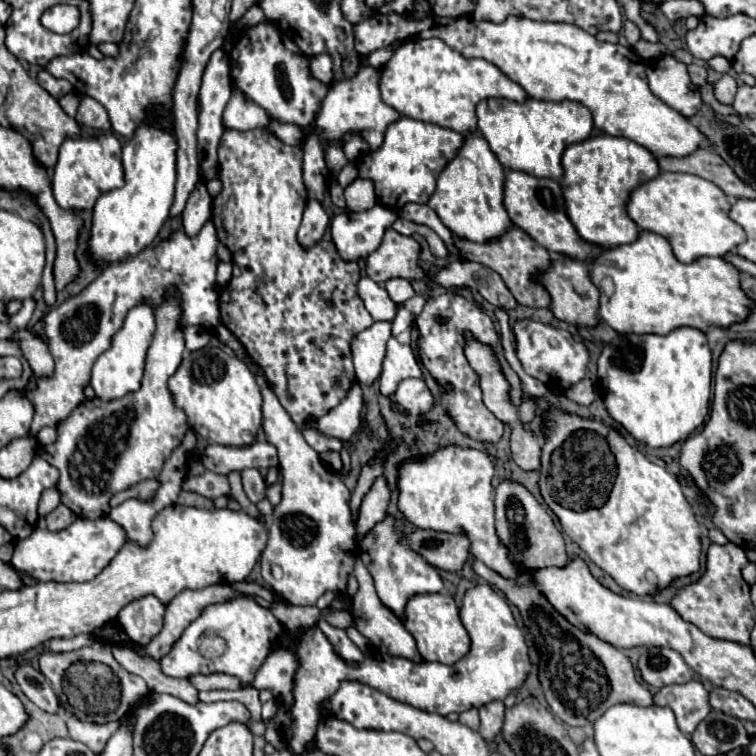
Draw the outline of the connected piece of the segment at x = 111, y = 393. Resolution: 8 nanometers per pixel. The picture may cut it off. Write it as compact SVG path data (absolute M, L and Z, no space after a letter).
M143 301L139 305L135 305L127 317L123 327L113 335L111 347L99 355L99 359L93 365L91 371L91 387L95 391L95 395L103 401L111 401L111 399L119 399L127 393L133 393L141 387L141 379L143 379L143 367L145 367L145 355L147 349L151 345L155 333L155 319L153 319L153 307Z

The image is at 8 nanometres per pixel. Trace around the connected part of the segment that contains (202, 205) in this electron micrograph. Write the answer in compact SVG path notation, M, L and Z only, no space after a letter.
M197 183L195 191L189 195L189 201L185 205L185 211L181 215L183 229L189 237L197 235L207 219L211 219L211 195L205 187L205 183Z

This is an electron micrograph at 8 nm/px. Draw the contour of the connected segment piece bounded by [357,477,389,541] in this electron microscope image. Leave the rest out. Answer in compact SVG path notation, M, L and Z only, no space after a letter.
M383 477L375 479L375 483L371 485L371 491L365 495L361 509L359 509L359 521L357 521L357 541L363 539L363 535L367 535L367 531L371 531L371 527L375 527L377 523L381 523L385 519L385 509L389 503L389 489Z

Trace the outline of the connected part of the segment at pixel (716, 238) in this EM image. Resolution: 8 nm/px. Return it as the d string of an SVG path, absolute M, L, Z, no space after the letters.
M659 173L651 181L631 191L627 215L639 229L663 235L681 263L691 263L699 257L723 257L745 241L745 231L729 219L727 195L711 181L689 173Z

